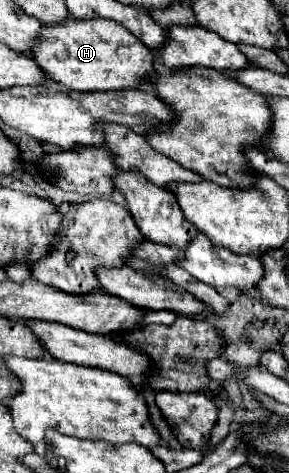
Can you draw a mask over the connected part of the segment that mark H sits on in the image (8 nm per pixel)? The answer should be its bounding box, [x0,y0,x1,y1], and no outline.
[33,17,153,91]

